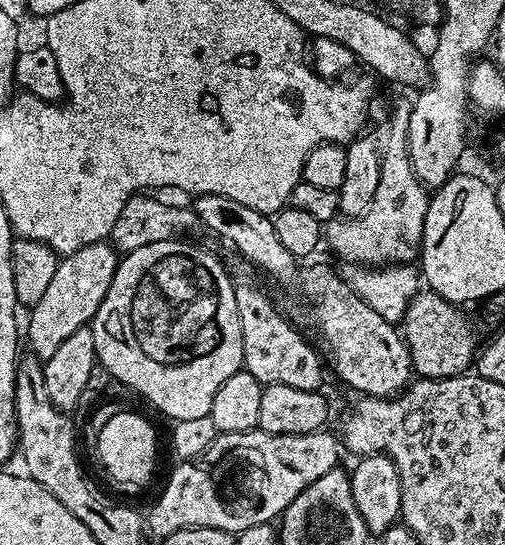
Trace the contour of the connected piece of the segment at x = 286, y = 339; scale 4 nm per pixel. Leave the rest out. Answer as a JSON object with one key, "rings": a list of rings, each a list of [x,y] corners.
{"rings":[[[241,282],[235,284],[235,297],[237,298],[237,314],[241,318],[241,334],[243,335],[243,368],[249,374],[253,374],[253,378],[257,378],[260,384],[266,386],[268,384],[276,384],[277,386],[293,386],[293,390],[309,390],[310,392],[318,392],[324,386],[323,384],[323,364],[319,361],[317,353],[311,349],[311,344],[278,312],[277,309],[271,305],[271,300],[262,292],[259,288],[254,288],[251,284],[241,284]]]}

